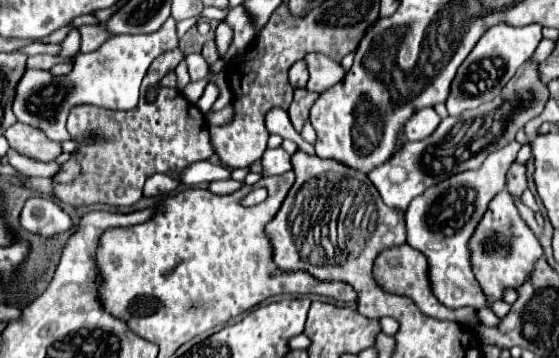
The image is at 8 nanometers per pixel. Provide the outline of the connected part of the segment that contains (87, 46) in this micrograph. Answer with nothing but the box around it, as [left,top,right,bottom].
[78,25,113,53]

